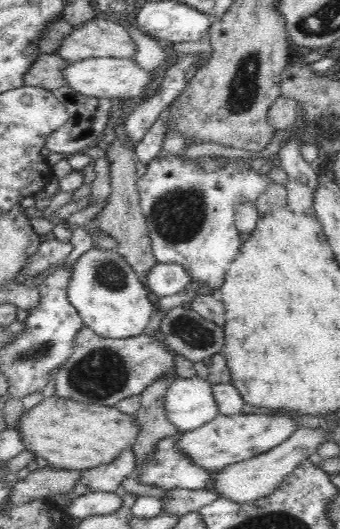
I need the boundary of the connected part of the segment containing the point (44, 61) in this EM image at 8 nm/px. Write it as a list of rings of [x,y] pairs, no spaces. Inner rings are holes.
[[[41,54],[37,59],[24,73],[25,86],[39,86],[51,91],[66,84],[62,69],[70,64],[69,61],[57,54]]]

